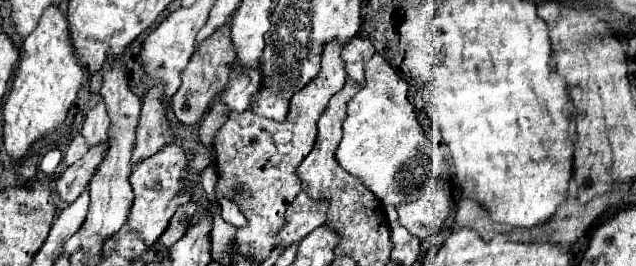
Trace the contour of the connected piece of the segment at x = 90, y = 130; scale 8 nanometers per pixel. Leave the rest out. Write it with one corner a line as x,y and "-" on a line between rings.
97,104
87,114
87,118
85,118
79,134
85,138
85,142
87,142
89,148
107,140
107,112
105,112
103,104

